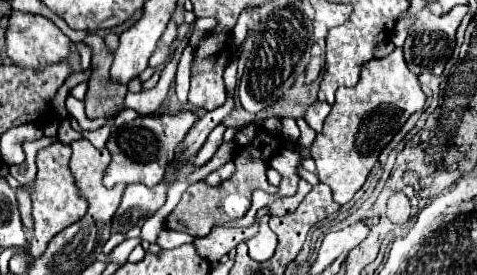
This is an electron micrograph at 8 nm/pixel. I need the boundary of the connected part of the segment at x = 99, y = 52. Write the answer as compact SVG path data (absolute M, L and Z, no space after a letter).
M89 33L85 43L93 49L93 73L89 77L89 91L85 95L85 111L89 119L95 117L113 117L121 111L127 87L121 89L109 81L109 67L113 55L107 53L105 41L97 33Z

